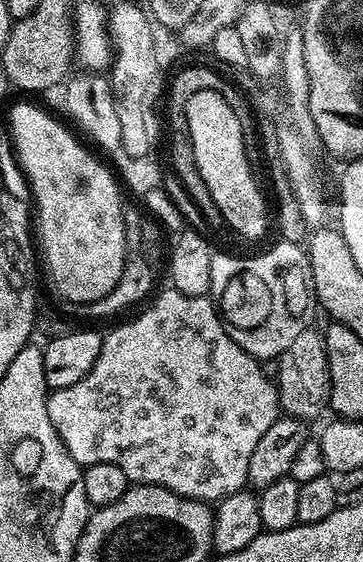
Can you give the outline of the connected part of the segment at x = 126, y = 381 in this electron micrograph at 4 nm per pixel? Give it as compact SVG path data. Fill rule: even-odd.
M172 287L166 289L166 293L158 292L152 298L153 306L150 309L142 308L140 310L142 313L134 321L129 321L126 325L111 330L109 334L107 332L104 334L99 359L95 359L95 367L91 367L91 371L87 371L87 375L83 375L79 383L71 383L71 387L52 390L47 403L47 415L51 415L51 427L55 427L71 459L75 459L78 465L84 467L95 463L115 463L115 467L122 469L123 475L127 475L131 483L167 487L184 497L216 503L222 497L246 488L251 455L255 452L259 439L263 439L267 427L271 427L271 423L275 423L279 416L278 386L271 380L270 374L268 377L261 370L262 362L247 351L243 351L243 347L239 347L239 343L231 339L231 335L225 330L225 324L221 322L221 314L218 313L216 304L208 296L192 297L183 295Z

